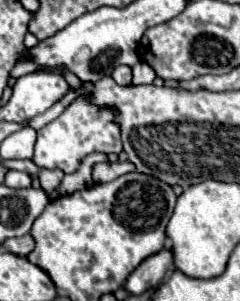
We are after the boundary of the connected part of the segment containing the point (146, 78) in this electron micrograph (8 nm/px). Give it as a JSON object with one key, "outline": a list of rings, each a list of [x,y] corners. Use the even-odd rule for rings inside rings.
{"outline":[[[142,60],[136,62],[132,72],[134,72],[134,80],[132,80],[134,86],[138,86],[138,84],[152,84],[154,78],[156,78],[156,72],[146,62],[142,62]]]}

